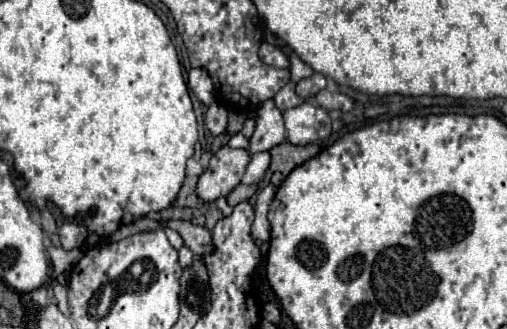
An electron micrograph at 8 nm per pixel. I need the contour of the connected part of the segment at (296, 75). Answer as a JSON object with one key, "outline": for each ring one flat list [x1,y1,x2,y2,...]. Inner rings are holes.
{"outline":[[292,54,290,56,290,72,292,72,292,82,298,82,298,80,302,80,302,78,308,78,308,76,312,76,314,74,314,70,308,66,308,64,304,64,302,60,296,55]]}

